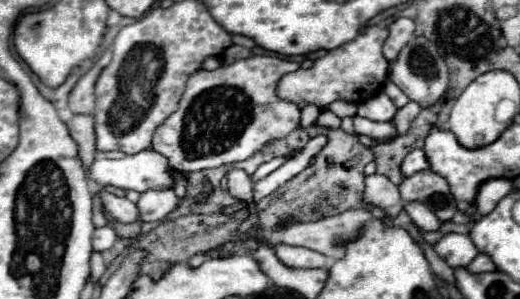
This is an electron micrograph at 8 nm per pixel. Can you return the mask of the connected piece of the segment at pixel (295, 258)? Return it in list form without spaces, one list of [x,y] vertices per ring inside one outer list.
[[[275,246],[275,254],[291,268],[325,268],[325,260],[329,266],[327,256],[317,254],[315,250],[305,250],[303,246]]]

